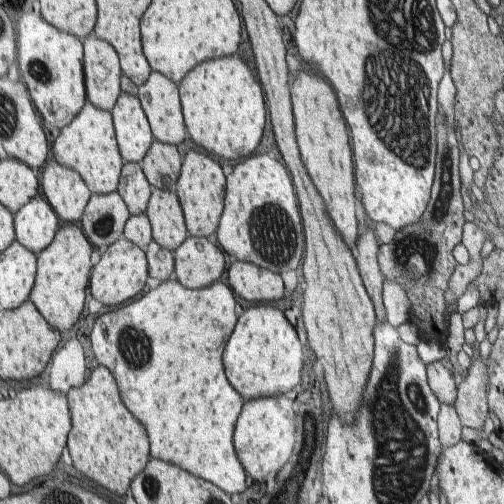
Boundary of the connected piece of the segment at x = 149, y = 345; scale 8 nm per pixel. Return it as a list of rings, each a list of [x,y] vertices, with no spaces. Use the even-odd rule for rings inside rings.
[[[174,277],[168,279],[166,282],[159,284],[153,283],[149,292],[146,292],[142,298],[106,312],[95,320],[93,327],[88,333],[92,350],[95,356],[95,365],[109,368],[114,376],[116,372],[116,380],[120,380],[120,396],[123,397],[124,406],[130,410],[132,416],[138,418],[146,428],[148,440],[150,441],[150,457],[168,462],[168,464],[175,464],[178,468],[183,468],[186,472],[191,472],[192,476],[200,477],[202,480],[207,480],[210,484],[215,484],[230,496],[233,494],[241,494],[246,490],[246,472],[244,472],[243,464],[240,464],[236,451],[234,450],[233,434],[235,424],[237,423],[240,410],[242,410],[242,396],[236,392],[235,388],[230,386],[230,382],[226,378],[223,364],[223,352],[226,342],[230,340],[232,332],[236,328],[236,298],[234,292],[224,284],[224,282],[216,281],[206,288],[200,290],[188,290],[183,284],[180,284]]]

